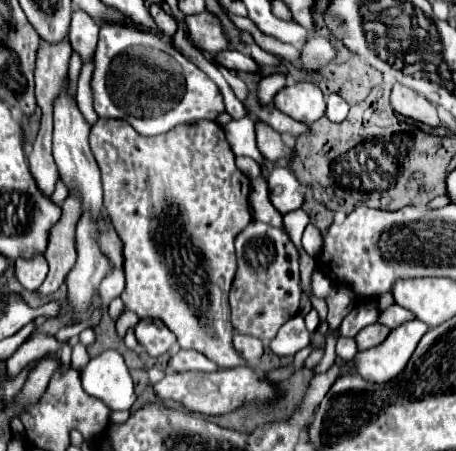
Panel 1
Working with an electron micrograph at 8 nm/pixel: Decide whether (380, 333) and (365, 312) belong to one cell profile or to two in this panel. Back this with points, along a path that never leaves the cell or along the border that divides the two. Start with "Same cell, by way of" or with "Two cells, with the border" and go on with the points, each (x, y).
Two cells, with the border (354, 338), (358, 334), (358, 331), (361, 331), (364, 327), (366, 327), (366, 325), (374, 324), (375, 322), (377, 322)

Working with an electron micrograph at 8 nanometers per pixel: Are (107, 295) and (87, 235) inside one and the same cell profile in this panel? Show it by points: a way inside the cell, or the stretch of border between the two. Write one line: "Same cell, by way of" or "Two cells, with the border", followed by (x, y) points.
Two cells, with the border (98, 292), (99, 282), (102, 282), (102, 279), (107, 275), (107, 270), (110, 270), (112, 265)

